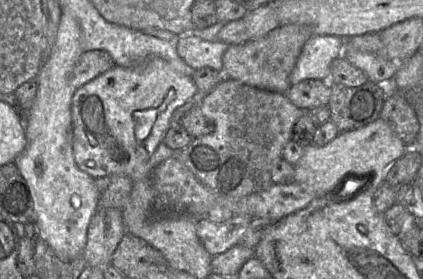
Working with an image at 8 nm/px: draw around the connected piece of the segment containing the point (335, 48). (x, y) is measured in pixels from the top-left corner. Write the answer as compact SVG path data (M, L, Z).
M315 34L304 44L290 75L291 84L306 79L328 81L332 62L341 57L345 39L330 34Z

